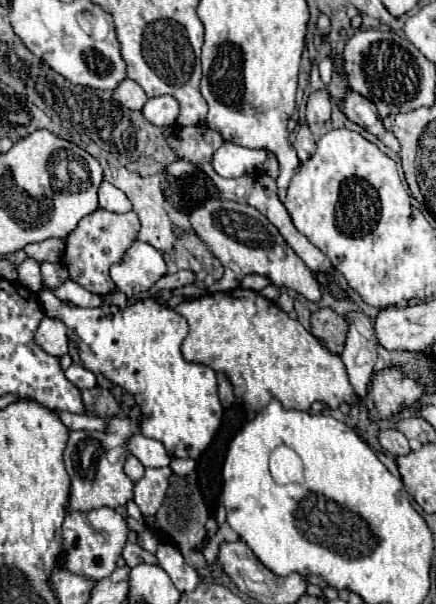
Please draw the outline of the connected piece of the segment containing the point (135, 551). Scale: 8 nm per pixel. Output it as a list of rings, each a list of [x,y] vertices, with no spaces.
[[[131,542],[123,548],[123,558],[125,558],[125,562],[127,562],[129,566],[139,566],[139,564],[143,564],[143,562],[147,562],[147,564],[157,564],[155,554],[147,552],[147,550],[143,550],[141,546],[131,544]]]

